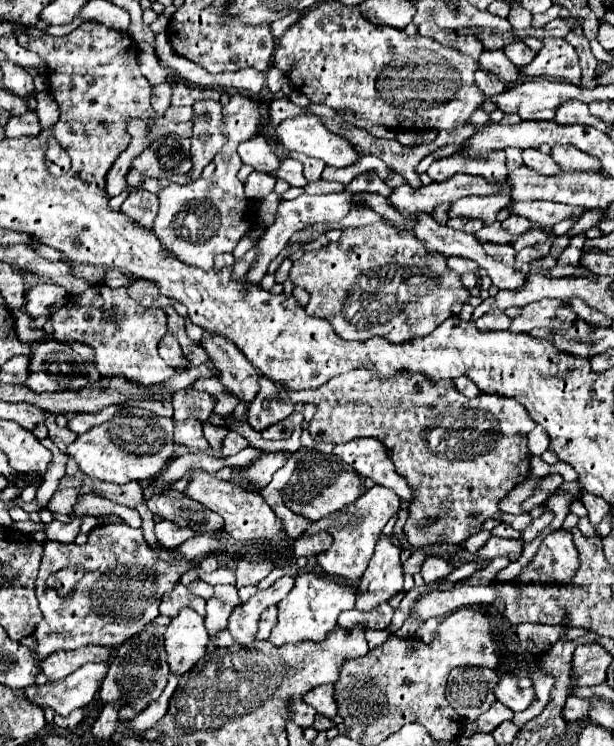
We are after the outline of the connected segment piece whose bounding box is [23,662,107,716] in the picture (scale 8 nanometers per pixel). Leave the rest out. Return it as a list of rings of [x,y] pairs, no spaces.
[[[87,664],[59,682],[29,686],[23,690],[23,696],[39,708],[51,708],[53,712],[67,716],[77,708],[85,708],[95,698],[103,674],[107,674],[107,664]]]

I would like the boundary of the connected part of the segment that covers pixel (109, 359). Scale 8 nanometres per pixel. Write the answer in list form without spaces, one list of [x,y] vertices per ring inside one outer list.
[[[103,284],[89,286],[79,296],[71,296],[69,302],[51,314],[55,328],[55,340],[81,342],[95,350],[97,370],[105,374],[123,374],[127,380],[139,384],[159,384],[183,370],[169,368],[159,356],[157,346],[167,332],[167,316],[161,308],[145,308],[135,302],[125,288],[109,288]]]

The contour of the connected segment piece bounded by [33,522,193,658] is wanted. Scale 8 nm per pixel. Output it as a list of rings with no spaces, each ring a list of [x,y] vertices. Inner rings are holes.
[[[125,522],[95,526],[89,532],[89,538],[83,546],[45,540],[41,570],[39,570],[39,576],[35,582],[39,606],[43,612],[43,620],[39,622],[39,626],[35,628],[35,634],[33,634],[37,638],[35,652],[39,654],[39,658],[47,658],[47,654],[51,654],[55,650],[75,650],[75,648],[83,648],[87,644],[99,644],[99,646],[123,644],[125,640],[129,640],[133,634],[137,634],[141,628],[145,628],[149,622],[153,622],[159,616],[159,604],[163,600],[163,594],[169,592],[179,582],[181,574],[185,574],[191,566],[193,566],[193,560],[187,560],[181,556],[175,556],[173,564],[169,564],[167,560],[161,560],[159,556],[155,556],[153,546],[147,544],[147,540],[143,538],[143,530],[131,528]],[[67,566],[83,568],[83,578],[75,584],[73,592],[67,598],[63,598],[57,594],[55,588],[49,588],[45,582],[53,572],[63,570]]]

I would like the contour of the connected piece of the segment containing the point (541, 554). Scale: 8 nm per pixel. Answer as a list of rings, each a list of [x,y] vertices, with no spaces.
[[[561,528],[543,540],[535,558],[519,578],[521,582],[529,580],[567,582],[577,568],[579,568],[579,556],[573,546],[571,532]]]

